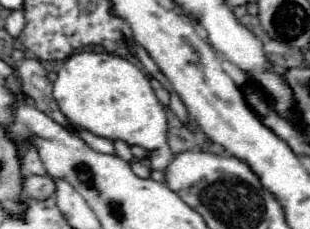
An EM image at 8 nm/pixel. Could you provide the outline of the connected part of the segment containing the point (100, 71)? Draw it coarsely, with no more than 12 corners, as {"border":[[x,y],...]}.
{"border":[[75,53],[53,99],[79,127],[151,151],[167,117],[149,77],[111,53]]}

